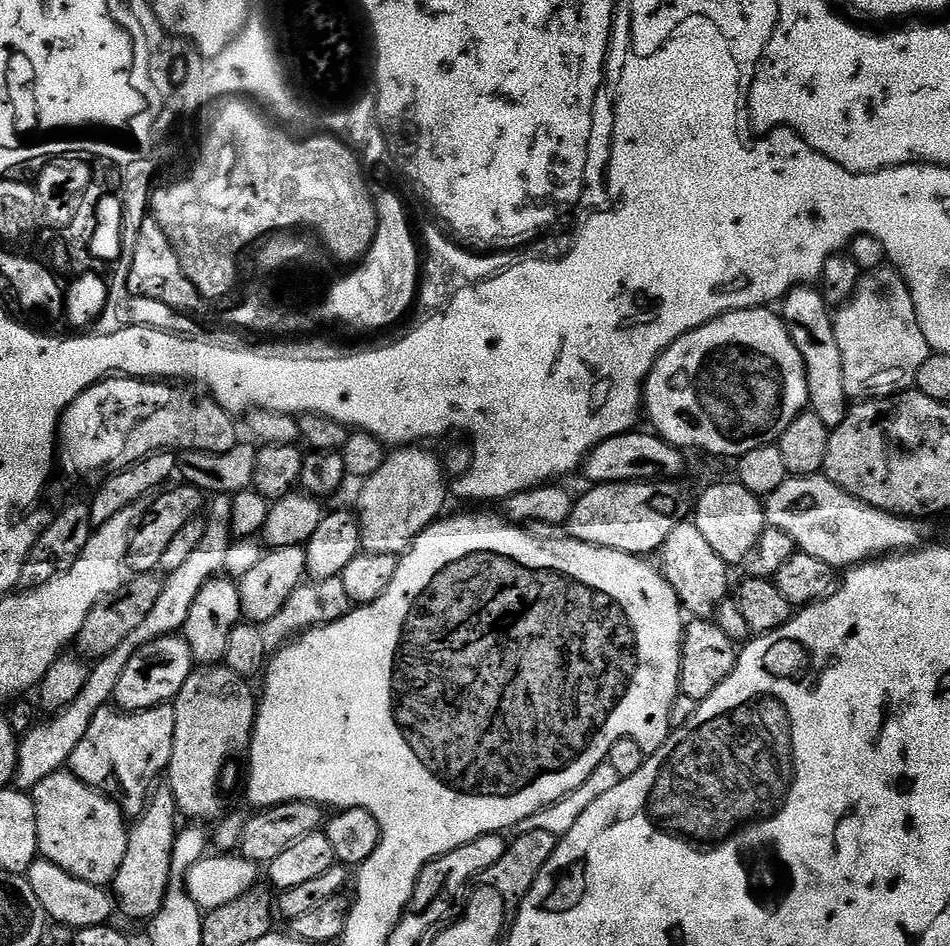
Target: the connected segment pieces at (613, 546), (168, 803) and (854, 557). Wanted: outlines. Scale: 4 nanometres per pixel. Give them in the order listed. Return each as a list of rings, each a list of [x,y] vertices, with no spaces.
[[[635,480],[623,484],[597,484],[575,497],[566,525],[569,537],[583,544],[648,558],[659,553],[672,531],[694,512],[694,492],[676,480]]]
[[[160,786],[151,793],[143,816],[131,825],[126,846],[126,858],[118,866],[118,874],[110,888],[116,897],[119,915],[132,920],[151,921],[162,910],[171,876],[171,855],[176,852],[178,809],[171,788]]]
[[[819,474],[815,476],[809,476],[807,478],[790,478],[787,480],[781,488],[776,490],[774,494],[770,494],[766,497],[766,520],[769,525],[773,528],[781,528],[786,534],[790,534],[790,538],[796,543],[799,551],[810,554],[814,558],[822,558],[822,562],[826,562],[831,568],[837,570],[847,570],[849,568],[856,567],[857,564],[867,564],[875,561],[877,558],[887,556],[889,554],[895,554],[897,552],[907,552],[909,550],[915,550],[925,543],[924,540],[924,528],[923,523],[917,522],[915,519],[907,516],[895,516],[893,512],[883,512],[878,510],[874,506],[870,506],[866,502],[862,502],[857,496],[852,496],[849,492],[844,492],[834,482],[830,482],[828,477]]]

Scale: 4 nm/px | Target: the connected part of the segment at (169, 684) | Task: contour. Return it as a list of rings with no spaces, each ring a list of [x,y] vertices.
[[[183,635],[163,636],[160,640],[137,648],[136,656],[126,662],[126,670],[122,670],[122,678],[118,678],[115,707],[121,712],[142,712],[175,701],[193,670],[190,646],[184,641]]]

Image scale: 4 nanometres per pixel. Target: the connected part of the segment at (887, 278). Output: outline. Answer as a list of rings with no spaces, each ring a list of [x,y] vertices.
[[[891,266],[861,275],[851,300],[835,313],[832,329],[842,350],[846,394],[852,402],[883,400],[909,391],[930,355],[908,282]]]

